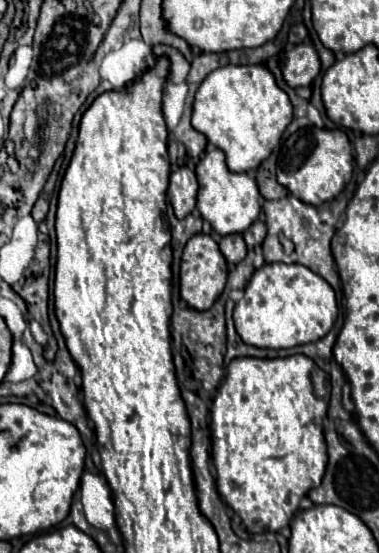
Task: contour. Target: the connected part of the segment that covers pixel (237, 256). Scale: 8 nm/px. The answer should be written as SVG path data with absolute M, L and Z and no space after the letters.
M227 235L219 241L219 249L225 257L227 263L239 263L245 259L245 253L247 253L247 247L245 247L245 241L241 235Z

